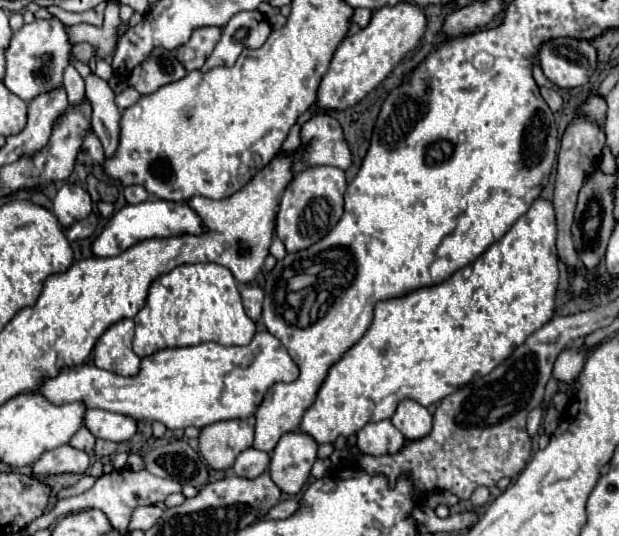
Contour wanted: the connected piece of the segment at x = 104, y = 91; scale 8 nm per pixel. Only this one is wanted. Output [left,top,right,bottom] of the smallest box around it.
[70,54,120,156]

